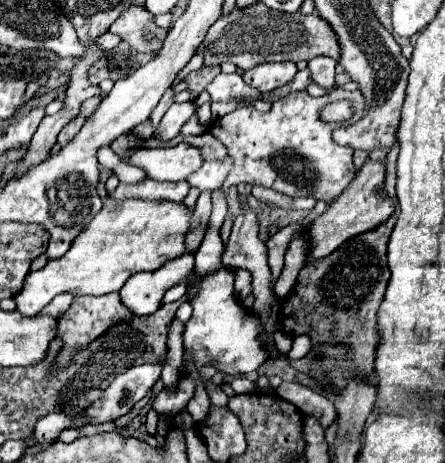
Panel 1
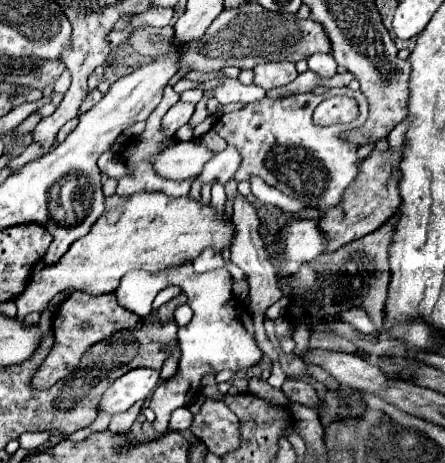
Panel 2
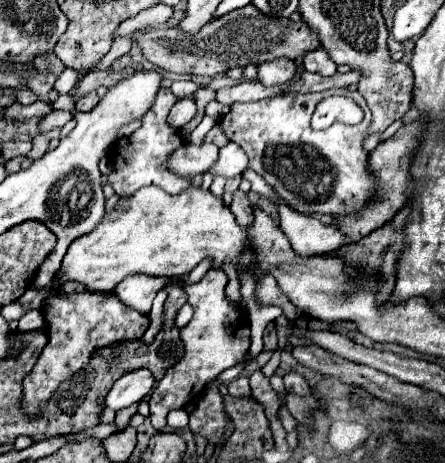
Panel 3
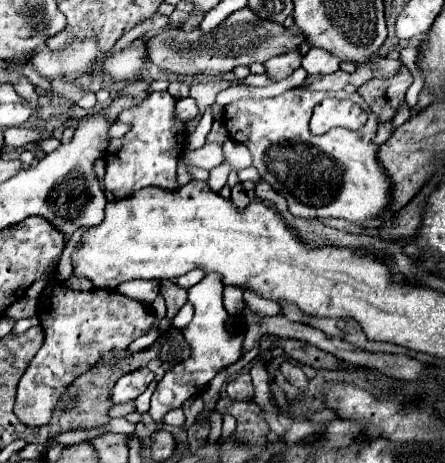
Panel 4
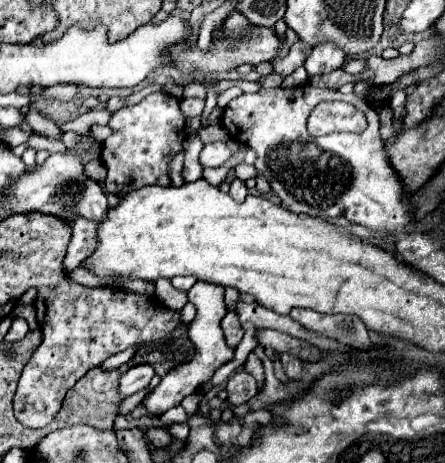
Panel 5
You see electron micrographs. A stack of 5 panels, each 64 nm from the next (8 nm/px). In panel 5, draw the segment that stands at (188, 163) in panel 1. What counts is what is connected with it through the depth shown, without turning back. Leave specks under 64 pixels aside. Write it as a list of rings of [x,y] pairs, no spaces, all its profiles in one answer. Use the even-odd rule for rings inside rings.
[[[212,142],[212,144],[206,144],[202,148],[200,164],[206,166],[206,168],[216,168],[216,166],[224,164],[230,156],[232,156],[232,152],[226,146],[226,142]]]

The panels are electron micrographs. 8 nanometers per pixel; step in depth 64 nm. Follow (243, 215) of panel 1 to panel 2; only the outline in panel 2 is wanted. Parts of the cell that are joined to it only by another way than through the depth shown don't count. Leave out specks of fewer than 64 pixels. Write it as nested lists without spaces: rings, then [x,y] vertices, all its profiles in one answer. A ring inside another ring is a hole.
[[[236,196],[234,200],[234,216],[232,216],[232,224],[234,224],[234,240],[230,244],[230,260],[236,262],[236,266],[240,266],[244,270],[244,274],[250,278],[250,312],[253,314],[254,335],[258,347],[267,355],[272,362],[280,364],[280,349],[275,349],[267,337],[264,329],[264,312],[266,308],[270,308],[274,302],[278,302],[282,298],[282,292],[278,290],[276,284],[276,270],[272,268],[272,264],[268,262],[268,250],[266,250],[266,242],[262,240],[258,228],[260,228],[260,218],[256,208],[244,198],[244,196]]]

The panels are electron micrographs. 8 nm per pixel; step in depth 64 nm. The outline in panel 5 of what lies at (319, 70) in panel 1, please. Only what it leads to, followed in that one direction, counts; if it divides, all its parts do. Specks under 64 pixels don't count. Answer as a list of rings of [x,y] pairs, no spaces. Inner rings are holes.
[[[318,44],[318,46],[312,48],[310,56],[306,58],[304,68],[310,76],[316,76],[316,74],[326,74],[326,72],[332,72],[332,70],[338,70],[344,62],[346,62],[346,56],[336,46]]]

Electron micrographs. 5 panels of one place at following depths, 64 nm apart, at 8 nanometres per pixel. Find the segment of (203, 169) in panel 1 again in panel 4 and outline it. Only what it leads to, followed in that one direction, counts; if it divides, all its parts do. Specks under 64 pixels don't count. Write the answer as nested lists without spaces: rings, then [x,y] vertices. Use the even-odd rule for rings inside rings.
[[[228,140],[224,146],[224,162],[228,162],[230,170],[238,172],[242,168],[252,166],[252,156],[248,152],[248,148],[244,148],[244,144],[236,144],[234,140]]]

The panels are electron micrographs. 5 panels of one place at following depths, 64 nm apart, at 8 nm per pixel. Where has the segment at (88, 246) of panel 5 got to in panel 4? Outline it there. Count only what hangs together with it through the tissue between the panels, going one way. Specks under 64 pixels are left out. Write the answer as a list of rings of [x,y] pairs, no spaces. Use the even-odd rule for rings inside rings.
[[[80,228],[80,232],[76,232],[76,236],[72,236],[70,242],[66,244],[66,248],[62,250],[60,264],[58,264],[58,272],[56,272],[56,276],[58,276],[60,282],[66,282],[66,280],[70,278],[70,274],[72,274],[72,260],[70,260],[70,254],[76,250],[76,246],[78,246],[78,242],[80,242],[80,238],[82,238],[84,232],[86,232],[86,230]]]

